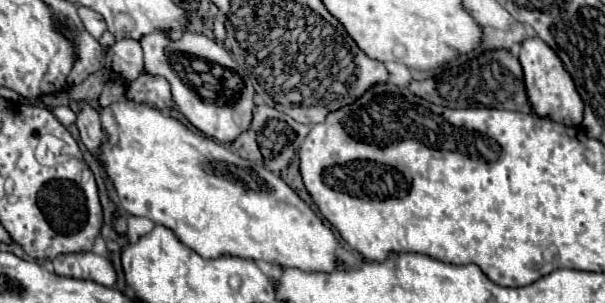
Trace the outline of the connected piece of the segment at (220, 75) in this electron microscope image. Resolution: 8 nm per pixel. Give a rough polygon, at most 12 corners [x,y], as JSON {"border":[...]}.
{"border":[[143,36],[145,72],[171,84],[177,110],[233,142],[255,90],[215,40]]}

